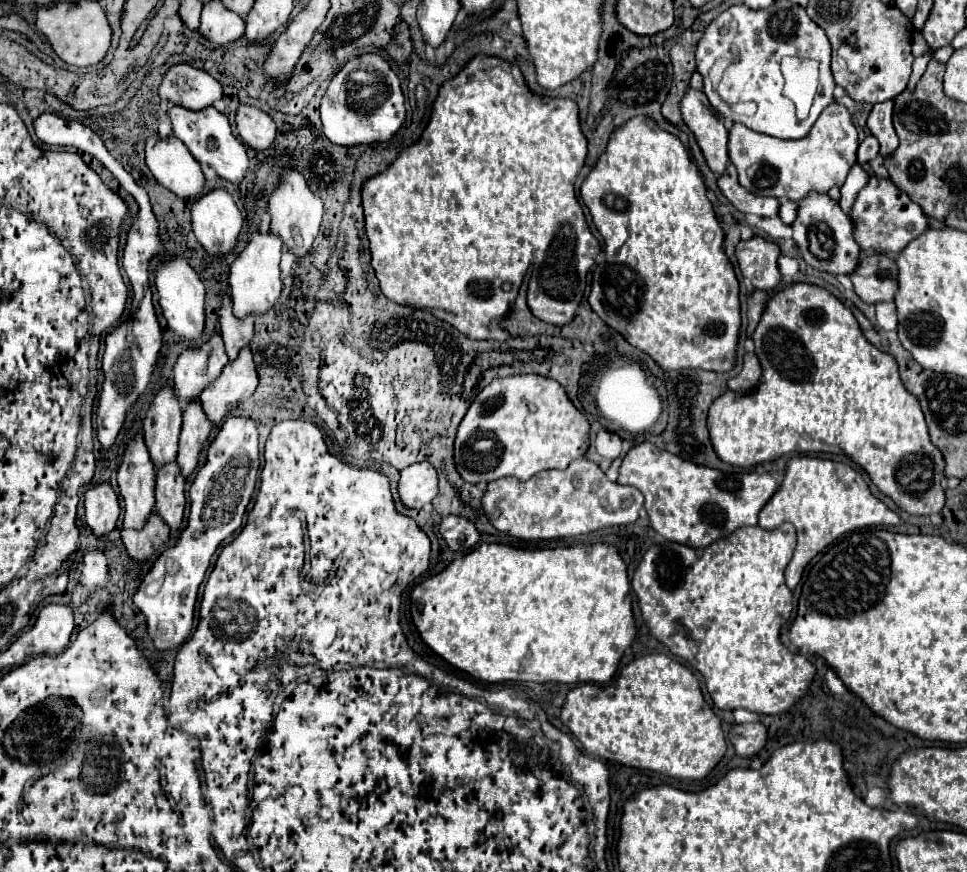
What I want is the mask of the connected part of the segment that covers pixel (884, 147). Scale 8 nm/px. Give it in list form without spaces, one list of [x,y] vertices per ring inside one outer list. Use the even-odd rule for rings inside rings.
[[[887,100],[875,104],[867,116],[867,128],[871,136],[875,136],[881,144],[881,156],[891,154],[891,150],[895,150],[895,146],[899,144],[895,128],[891,124],[891,114],[893,114],[893,102]]]

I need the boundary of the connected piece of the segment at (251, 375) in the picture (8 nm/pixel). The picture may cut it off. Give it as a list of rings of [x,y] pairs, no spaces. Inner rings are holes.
[[[249,344],[243,346],[237,354],[237,360],[229,362],[221,376],[211,382],[199,396],[203,410],[207,414],[207,418],[217,424],[221,420],[225,420],[225,416],[231,412],[231,408],[235,408],[239,402],[247,400],[255,388],[257,388],[257,370],[255,370],[255,362],[251,356],[251,348]]]

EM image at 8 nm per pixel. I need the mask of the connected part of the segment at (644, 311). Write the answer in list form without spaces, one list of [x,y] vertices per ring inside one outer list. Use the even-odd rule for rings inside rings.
[[[631,118],[613,130],[605,152],[581,184],[581,198],[605,240],[605,266],[593,270],[589,294],[593,312],[665,370],[731,370],[741,326],[739,282],[721,248],[723,230],[707,198],[703,178],[689,160],[681,140],[661,130],[649,118]]]

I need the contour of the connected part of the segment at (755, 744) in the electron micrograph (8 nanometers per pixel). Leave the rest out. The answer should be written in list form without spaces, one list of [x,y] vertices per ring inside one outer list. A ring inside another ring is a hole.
[[[761,722],[735,724],[729,732],[729,740],[739,756],[755,756],[767,740],[767,730]]]

